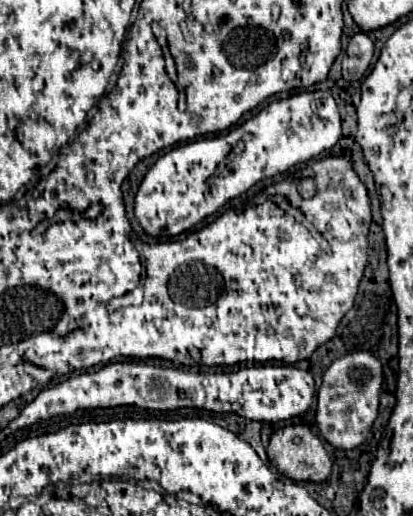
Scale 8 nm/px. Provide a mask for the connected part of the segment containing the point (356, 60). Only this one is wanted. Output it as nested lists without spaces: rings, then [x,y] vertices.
[[[360,32],[350,38],[346,54],[342,58],[342,76],[346,82],[358,82],[370,66],[374,54],[374,44],[368,34]]]

